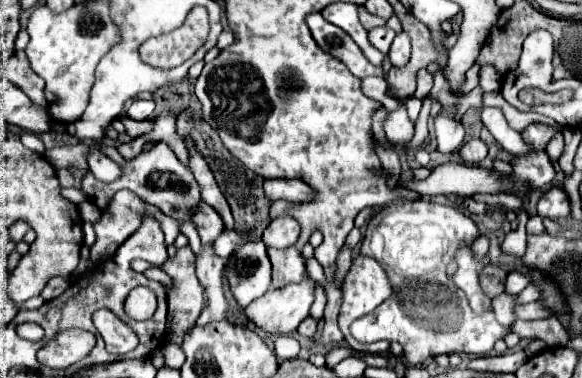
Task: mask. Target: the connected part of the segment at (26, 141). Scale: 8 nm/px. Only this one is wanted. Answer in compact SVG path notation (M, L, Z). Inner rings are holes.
M32 132L22 134L22 144L24 144L26 148L38 152L38 154L44 154L44 144L42 144L42 140L40 140L36 134L32 134Z

